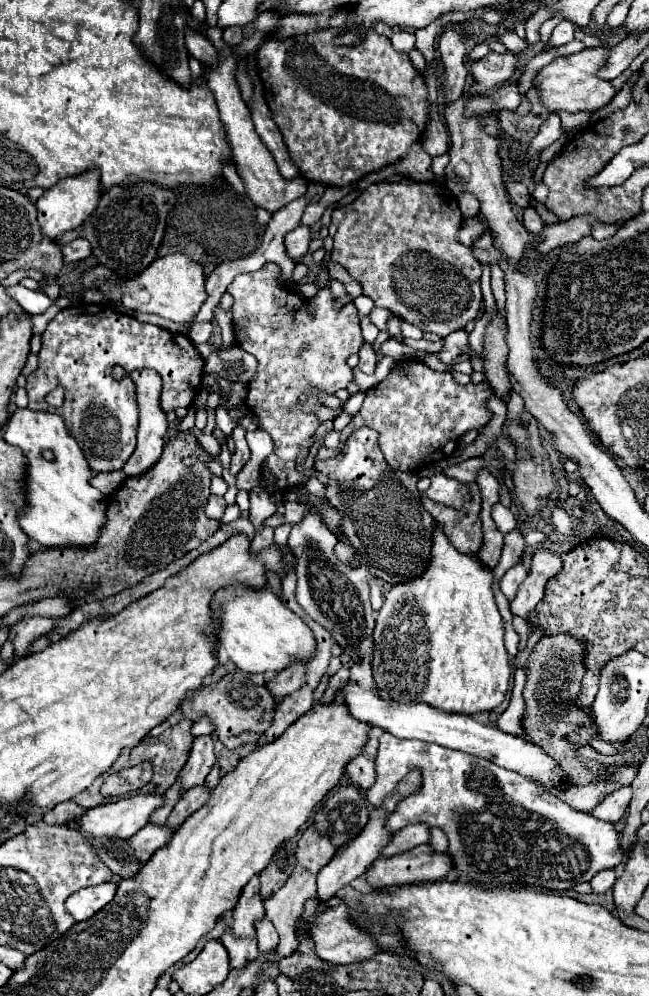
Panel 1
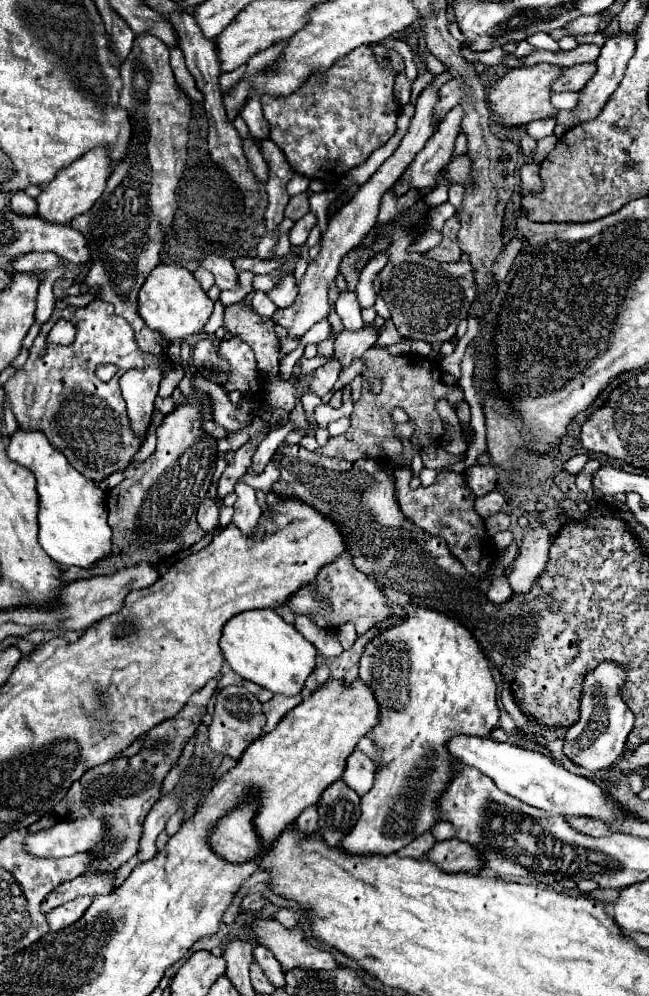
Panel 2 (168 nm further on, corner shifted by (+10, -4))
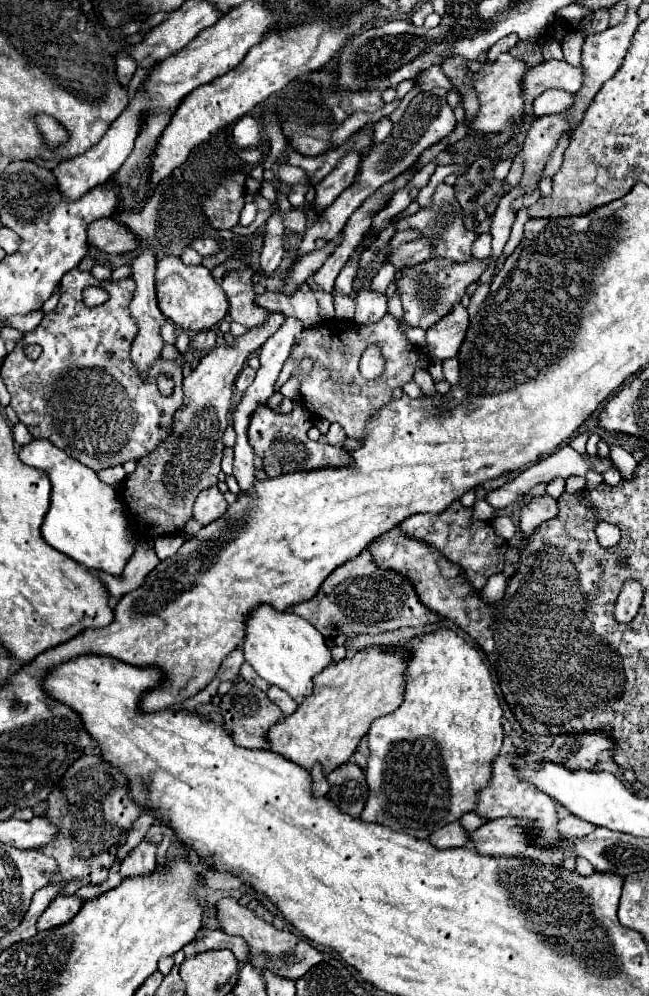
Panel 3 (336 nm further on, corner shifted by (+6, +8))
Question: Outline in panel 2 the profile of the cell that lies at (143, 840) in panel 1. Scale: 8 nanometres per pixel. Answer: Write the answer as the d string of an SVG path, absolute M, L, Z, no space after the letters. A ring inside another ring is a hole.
M91 868L89 872L77 876L75 880L69 880L65 884L59 884L47 898L41 908L49 912L51 908L57 908L77 896L97 896L97 894L109 894L115 888L115 872L111 870L99 870Z

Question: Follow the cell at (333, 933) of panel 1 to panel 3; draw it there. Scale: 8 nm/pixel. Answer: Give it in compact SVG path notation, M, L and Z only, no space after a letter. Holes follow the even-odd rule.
M221 898L217 902L217 922L223 932L233 934L233 936L241 936L247 942L249 964L259 974L263 974L265 970L271 970L273 974L277 974L281 978L299 980L309 968L313 968L315 964L319 964L323 960L323 954L319 950L315 950L307 940L291 934L289 930L273 928L273 924L263 922L251 910L247 910L245 906L239 906L237 900L233 900L233 898Z

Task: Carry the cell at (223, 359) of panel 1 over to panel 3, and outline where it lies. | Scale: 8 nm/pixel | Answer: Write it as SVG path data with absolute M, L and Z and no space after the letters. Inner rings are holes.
M205 330L205 332L199 332L191 338L191 348L197 350L197 352L209 352L215 348L215 332L211 330Z

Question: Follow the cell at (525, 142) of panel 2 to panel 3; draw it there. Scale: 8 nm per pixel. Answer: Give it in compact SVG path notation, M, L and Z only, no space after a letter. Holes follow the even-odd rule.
M549 60L539 66L533 66L525 72L521 94L525 100L525 114L534 116L533 100L547 88L565 88L567 92L577 92L583 82L583 70L567 64L565 60Z

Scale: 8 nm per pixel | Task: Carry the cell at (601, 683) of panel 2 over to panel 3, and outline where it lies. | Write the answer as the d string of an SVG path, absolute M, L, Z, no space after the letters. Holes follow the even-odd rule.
M561 734L545 750L545 762L561 764L569 770L593 770L599 754L613 748L607 734Z

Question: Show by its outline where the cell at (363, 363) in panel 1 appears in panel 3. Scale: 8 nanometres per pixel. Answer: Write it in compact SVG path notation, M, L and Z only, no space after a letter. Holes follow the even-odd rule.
M359 288L355 294L355 322L373 324L387 312L387 296L371 288Z

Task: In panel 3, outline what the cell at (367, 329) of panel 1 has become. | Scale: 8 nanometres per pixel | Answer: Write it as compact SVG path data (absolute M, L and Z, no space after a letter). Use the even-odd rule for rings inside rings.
M333 294L333 304L335 304L335 318L337 320L351 320L353 318L355 300L351 296Z

